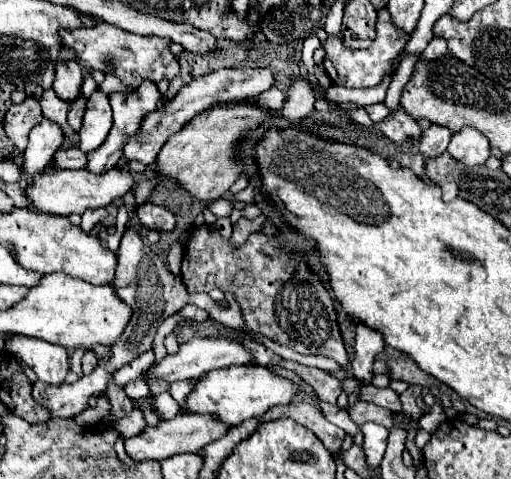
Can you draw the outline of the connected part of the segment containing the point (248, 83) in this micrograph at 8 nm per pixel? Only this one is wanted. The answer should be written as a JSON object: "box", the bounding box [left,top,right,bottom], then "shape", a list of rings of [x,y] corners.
{"box":[125,66,273,166],"shape":[[[255,66],[221,68],[221,70],[215,70],[207,76],[199,76],[191,84],[183,86],[177,92],[177,96],[173,96],[169,102],[165,102],[165,108],[157,108],[157,112],[149,112],[143,118],[137,134],[131,136],[131,140],[125,144],[125,158],[139,160],[139,162],[151,166],[151,164],[155,164],[155,156],[159,154],[159,148],[163,148],[163,144],[169,140],[169,136],[179,132],[193,116],[201,114],[203,110],[207,110],[219,102],[233,102],[233,100],[245,100],[251,96],[259,96],[261,92],[269,90],[271,86],[273,86],[271,70],[269,68],[255,68]]]}

